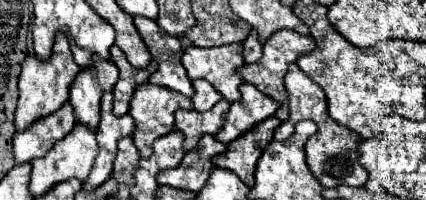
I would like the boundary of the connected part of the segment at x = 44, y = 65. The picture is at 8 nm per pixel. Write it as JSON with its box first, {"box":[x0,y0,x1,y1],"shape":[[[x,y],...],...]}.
{"box":[16,32,80,130],"shape":[[[64,32],[56,34],[56,42],[52,48],[52,54],[48,60],[38,60],[36,56],[26,56],[22,62],[22,74],[18,80],[20,88],[20,98],[18,98],[18,108],[16,108],[16,130],[26,130],[34,120],[48,116],[56,112],[66,100],[68,100],[68,88],[72,80],[76,78],[80,66],[74,62],[70,44]]]}

